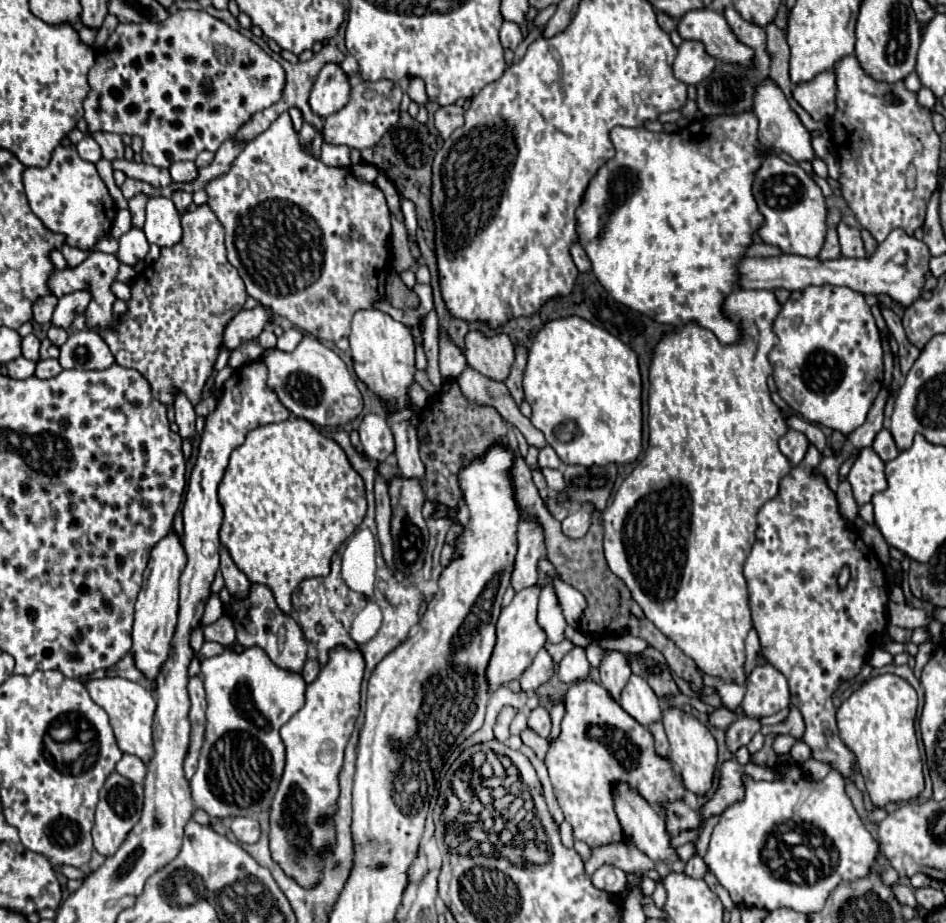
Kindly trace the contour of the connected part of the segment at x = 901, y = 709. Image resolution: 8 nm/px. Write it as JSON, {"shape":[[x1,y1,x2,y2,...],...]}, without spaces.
{"shape":[[888,673,868,679,840,705,836,713,840,739,854,751,858,769,866,779,866,789,876,807,908,801,924,791,922,757,914,729,916,707,918,697,912,685,902,677]]}

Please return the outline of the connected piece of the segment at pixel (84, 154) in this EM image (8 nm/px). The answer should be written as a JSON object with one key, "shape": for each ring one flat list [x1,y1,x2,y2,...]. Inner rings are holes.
{"shape":[[84,135,84,139,76,145,76,149,78,149,80,157,90,163,98,163,102,159,102,149,98,147,98,143,90,135]]}

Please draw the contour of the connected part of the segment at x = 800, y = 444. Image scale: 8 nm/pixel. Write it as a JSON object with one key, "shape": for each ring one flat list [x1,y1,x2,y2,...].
{"shape":[[788,429,788,433,780,439,780,451,788,457,790,463,800,463,808,451,810,443,806,439,804,433,800,431,794,431,794,429]]}

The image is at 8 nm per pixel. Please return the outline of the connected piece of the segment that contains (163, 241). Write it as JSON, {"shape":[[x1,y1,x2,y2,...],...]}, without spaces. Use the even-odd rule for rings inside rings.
{"shape":[[150,197,146,205,144,229,148,243,158,247,172,247,182,239,180,213,176,211,172,199]]}

